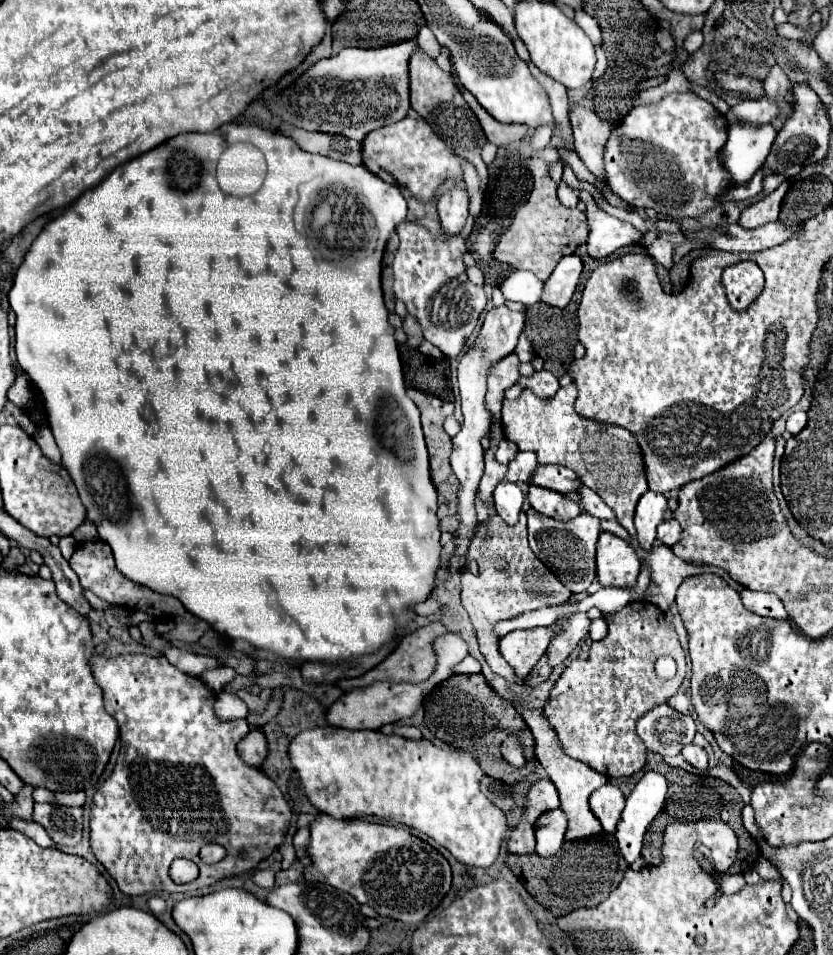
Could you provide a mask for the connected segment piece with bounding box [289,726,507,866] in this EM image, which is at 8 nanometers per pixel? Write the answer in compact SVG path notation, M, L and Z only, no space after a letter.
M325 726L297 734L289 746L289 758L299 774L307 798L319 812L333 818L377 816L405 824L421 830L447 848L459 862L469 866L491 866L499 854L501 840L507 836L505 814L479 790L483 770L471 752L443 750L425 738L409 740L403 736L385 736L379 730L345 730Z

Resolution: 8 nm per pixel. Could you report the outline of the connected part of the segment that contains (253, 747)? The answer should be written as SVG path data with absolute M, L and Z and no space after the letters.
M253 730L237 744L237 750L245 764L261 768L261 764L267 758L267 740L261 730Z

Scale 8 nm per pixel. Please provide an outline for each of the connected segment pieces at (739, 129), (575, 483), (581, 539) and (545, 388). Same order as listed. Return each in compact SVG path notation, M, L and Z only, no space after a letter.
M735 122L729 126L729 140L721 150L721 162L727 166L725 170L731 174L733 184L747 184L753 174L763 166L771 144L777 136L777 130L771 124L749 124L749 122Z
M539 464L535 468L535 474L531 476L531 484L533 486L541 486L547 490L555 490L559 494L567 494L567 492L577 492L577 488L581 486L581 482L575 478L575 474L571 474L569 468L565 466L543 466Z
M533 508L527 510L529 520L529 546L533 554L573 592L581 594L587 590L587 586L595 580L595 544L601 534L599 518L589 516L587 512L581 512L571 522L561 522L547 518Z
M547 370L535 372L529 378L521 376L517 384L523 386L523 388L533 390L537 394L537 398L543 398L543 400L551 400L557 394L557 390L559 390L559 380L551 372L547 372Z

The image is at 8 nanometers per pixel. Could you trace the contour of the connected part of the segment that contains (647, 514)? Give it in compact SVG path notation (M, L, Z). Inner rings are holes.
M645 492L639 498L637 512L635 512L635 530L637 530L637 540L641 548L649 550L653 546L655 538L655 528L671 518L671 510L667 506L667 498L663 494L655 492Z

